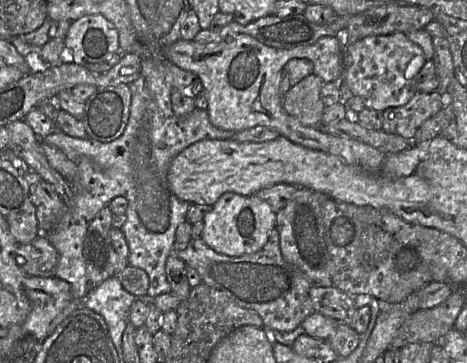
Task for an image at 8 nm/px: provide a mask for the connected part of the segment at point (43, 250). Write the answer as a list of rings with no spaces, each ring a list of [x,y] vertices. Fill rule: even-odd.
[[[44,234],[17,248],[16,262],[26,276],[55,276],[59,255]]]

